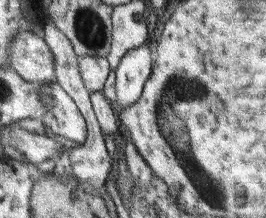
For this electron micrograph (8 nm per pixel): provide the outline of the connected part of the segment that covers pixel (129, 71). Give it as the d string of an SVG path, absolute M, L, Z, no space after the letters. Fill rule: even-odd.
M144 43L128 51L120 60L114 69L118 98L117 102L112 102L114 108L120 110L137 102L152 73L154 56L152 43Z

